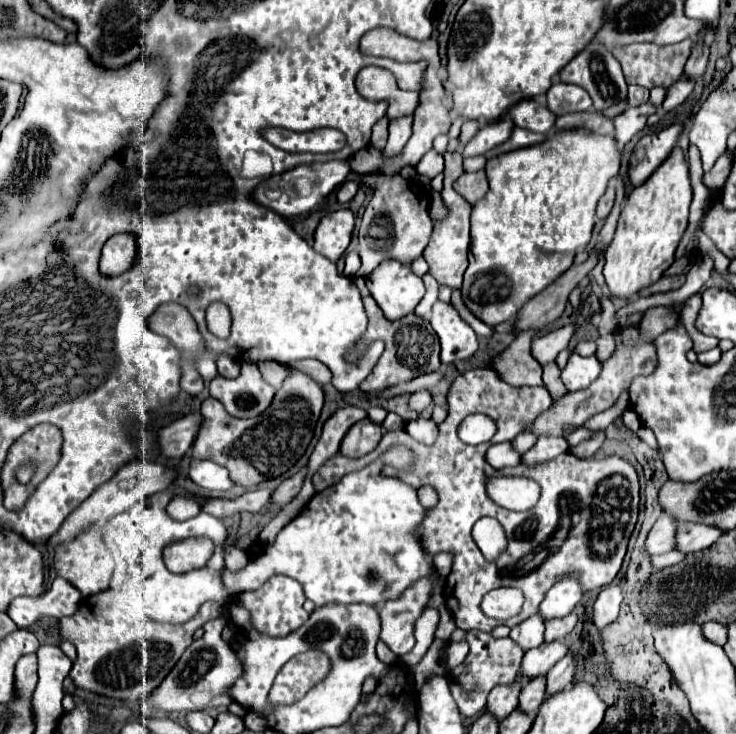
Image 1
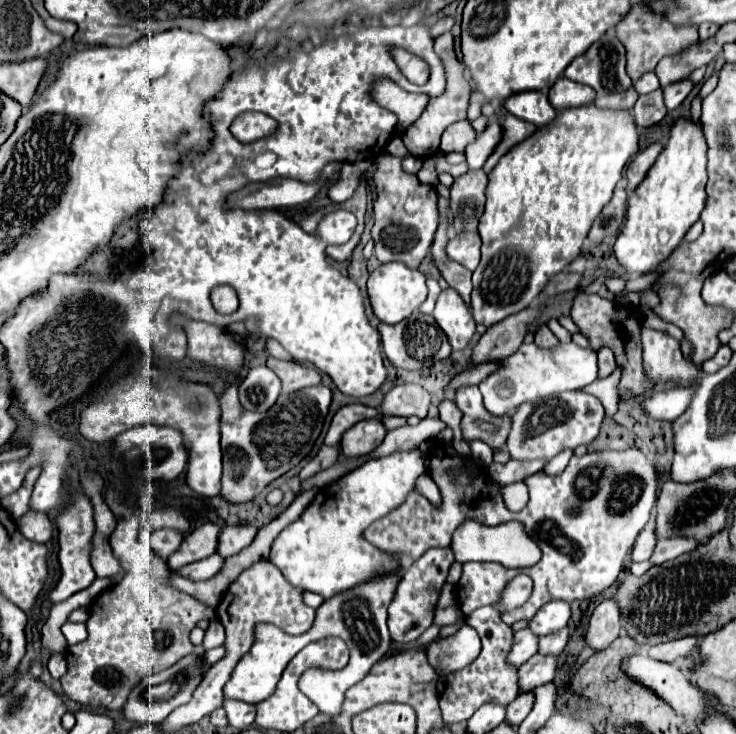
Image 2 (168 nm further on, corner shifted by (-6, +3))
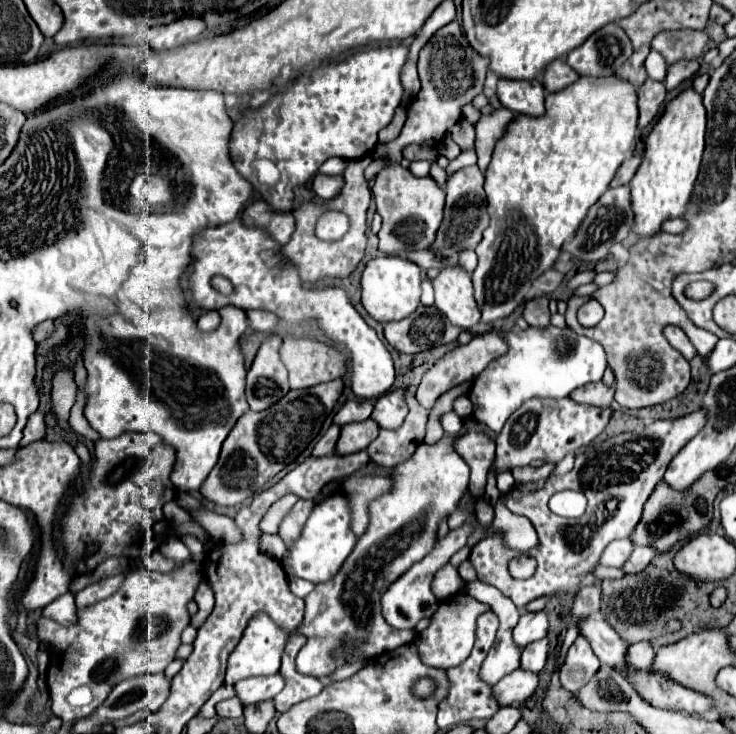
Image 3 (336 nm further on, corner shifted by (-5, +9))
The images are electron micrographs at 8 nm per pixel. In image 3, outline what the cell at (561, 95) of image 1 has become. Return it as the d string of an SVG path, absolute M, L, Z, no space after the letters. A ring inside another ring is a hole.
M555 60L553 64L549 64L545 68L543 74L543 88L547 92L559 92L571 84L575 84L575 80L579 80L579 74L563 60Z

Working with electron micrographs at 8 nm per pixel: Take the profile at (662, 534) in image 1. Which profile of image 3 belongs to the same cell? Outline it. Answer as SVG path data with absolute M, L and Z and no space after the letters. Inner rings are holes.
M621 538L621 540L613 540L603 556L601 556L601 564L605 566L623 566L627 562L627 556L631 556L631 552L635 550L635 544L631 544L631 538Z

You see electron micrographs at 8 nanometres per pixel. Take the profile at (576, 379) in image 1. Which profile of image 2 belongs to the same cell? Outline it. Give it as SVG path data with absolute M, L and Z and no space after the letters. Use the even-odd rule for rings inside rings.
M572 342L558 344L554 348L538 348L536 344L522 344L516 354L504 358L500 368L486 376L478 388L484 398L484 408L492 416L506 416L522 402L530 402L536 398L546 398L552 394L560 394L564 390L582 390L598 378L596 352L590 348L580 348Z

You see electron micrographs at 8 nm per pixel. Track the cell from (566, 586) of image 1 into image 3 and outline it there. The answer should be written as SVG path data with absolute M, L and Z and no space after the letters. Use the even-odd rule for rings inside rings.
M539 610L539 612L531 612L531 614L523 614L521 616L519 624L513 630L513 640L519 646L527 646L527 644L531 644L535 640L545 638L547 632L549 632L547 612Z

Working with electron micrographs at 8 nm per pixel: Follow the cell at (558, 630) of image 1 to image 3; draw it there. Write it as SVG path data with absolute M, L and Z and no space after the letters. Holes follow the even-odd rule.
M549 638L537 640L535 644L527 644L527 648L523 648L523 654L521 654L521 668L533 670L533 672L543 670L547 654L549 654Z

